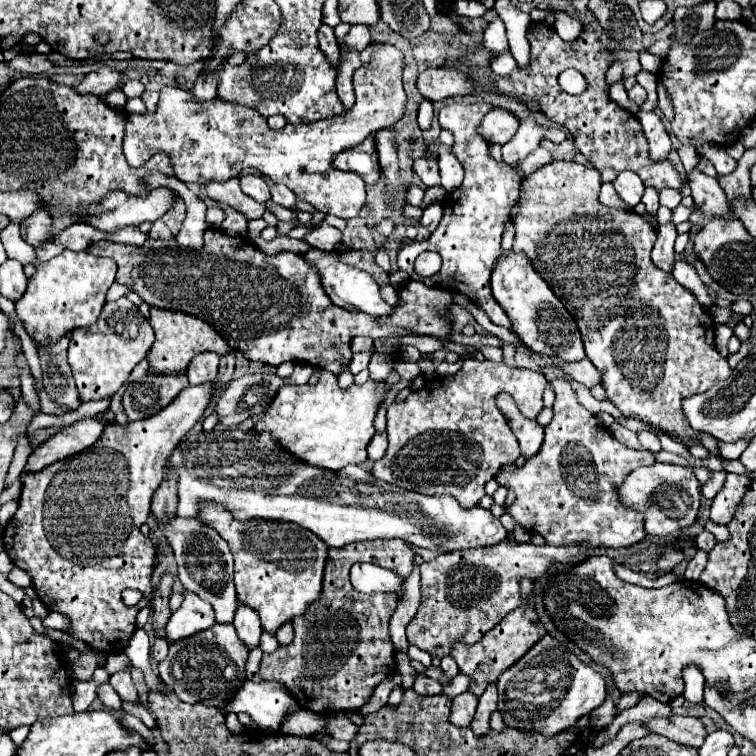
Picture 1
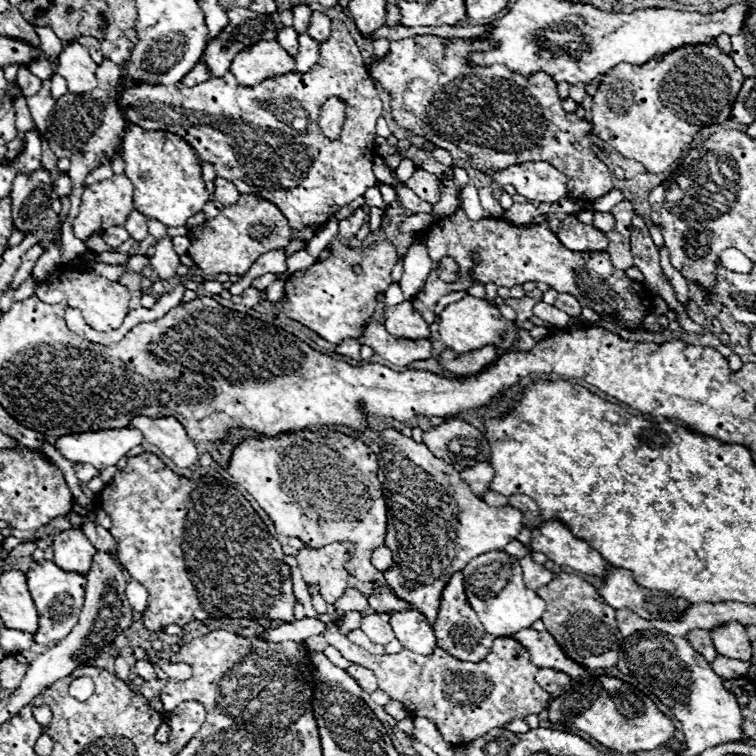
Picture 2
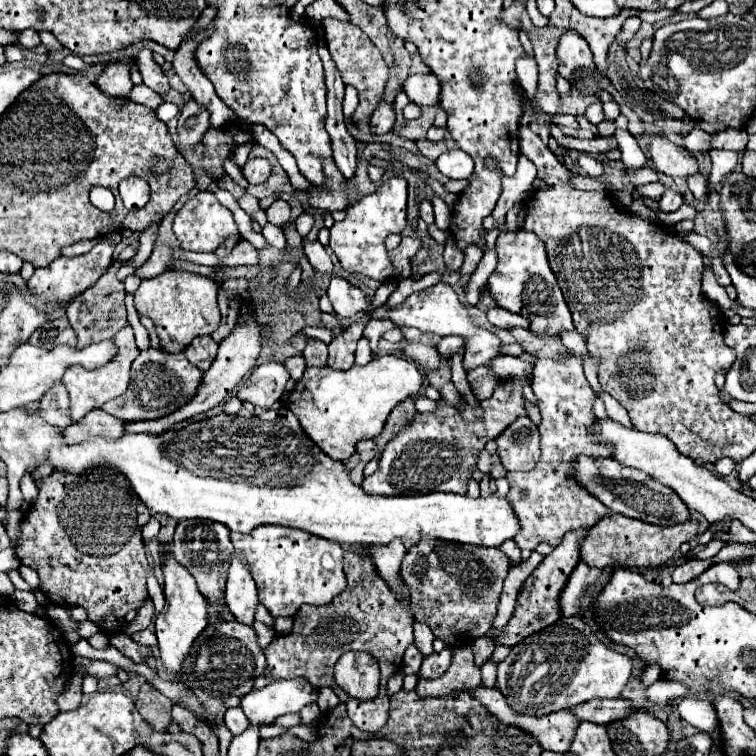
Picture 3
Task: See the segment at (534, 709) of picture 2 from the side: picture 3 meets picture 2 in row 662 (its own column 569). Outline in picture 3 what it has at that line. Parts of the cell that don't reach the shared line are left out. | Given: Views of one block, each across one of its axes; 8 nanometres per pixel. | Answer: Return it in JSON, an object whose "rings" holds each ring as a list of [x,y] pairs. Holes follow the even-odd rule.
{"rings":[[[568,354],[564,362],[536,360],[532,390],[540,400],[538,408],[542,412],[542,424],[538,426],[542,438],[542,458],[530,472],[508,472],[508,502],[520,522],[520,532],[514,540],[522,550],[534,550],[540,542],[558,546],[566,532],[590,528],[602,518],[614,514],[608,506],[596,500],[596,496],[584,490],[576,478],[572,478],[572,468],[580,454],[592,458],[612,458],[612,446],[602,444],[592,436],[592,428],[596,426],[596,416],[592,412],[596,394],[584,376],[582,360],[574,354]],[[522,490],[526,490],[528,496],[522,496]]]}

